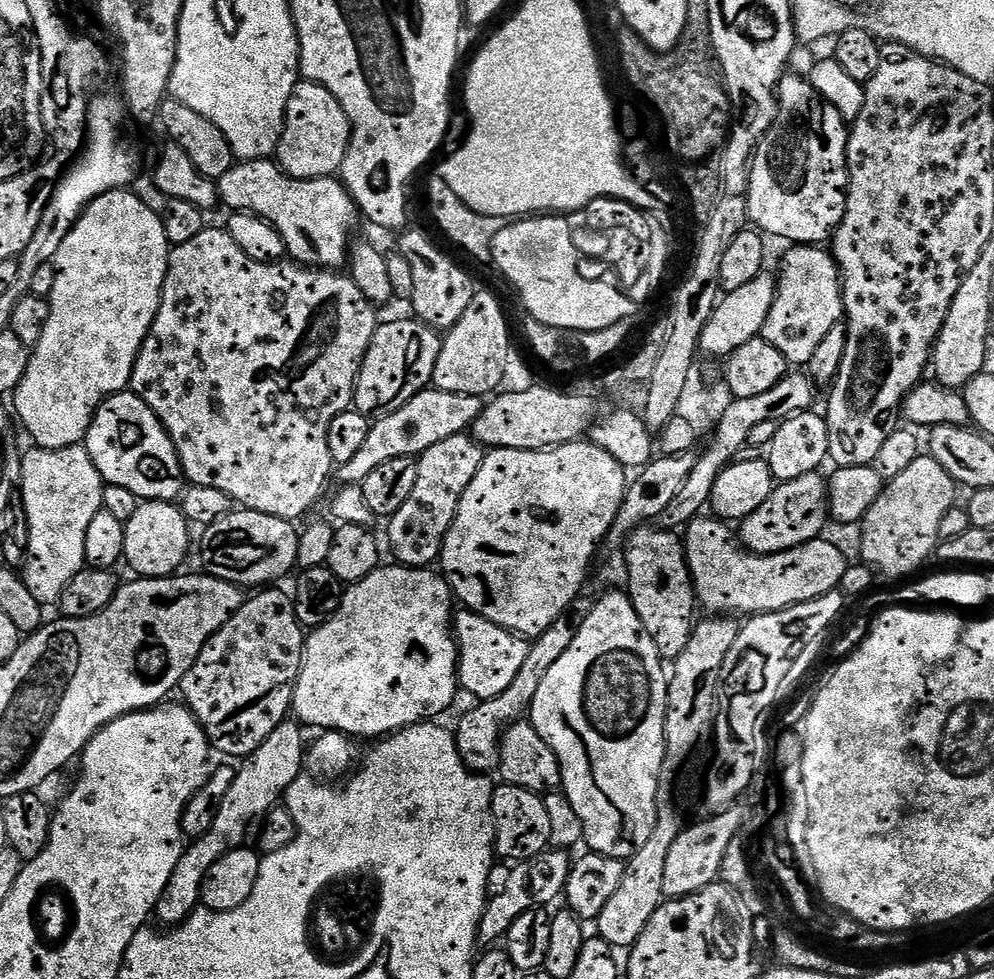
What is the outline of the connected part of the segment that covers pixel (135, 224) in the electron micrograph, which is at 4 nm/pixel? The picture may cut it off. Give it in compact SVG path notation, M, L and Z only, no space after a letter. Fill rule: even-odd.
M121 190L118 192L107 192L99 196L94 203L88 205L84 212L78 218L78 222L71 228L71 230L66 234L66 242L62 242L62 246L58 246L58 254L55 258L56 266L56 277L54 278L54 290L51 296L47 297L48 305L50 306L50 319L46 322L46 330L42 330L42 338L38 338L35 348L31 349L30 355L28 357L28 369L26 374L22 378L22 382L14 393L14 399L16 399L16 412L14 408L14 416L17 421L20 420L24 423L24 428L26 431L32 435L31 443L37 448L74 448L77 447L87 437L90 426L92 425L92 420L96 416L96 411L102 406L102 402L106 402L114 394L125 391L132 383L132 371L136 365L136 359L138 354L142 350L142 346L146 342L146 338L150 334L150 330L154 326L154 318L158 314L160 309L160 299L162 298L162 286L164 285L164 279L166 278L166 270L168 269L168 254L170 251L170 245L168 239L166 238L166 230L164 229L164 221L162 219L161 213L150 210L150 206L146 206L146 202L142 202L132 190Z

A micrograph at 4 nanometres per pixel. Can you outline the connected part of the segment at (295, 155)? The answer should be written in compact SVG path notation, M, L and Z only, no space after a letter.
M297 83L286 106L282 138L280 145L276 147L275 159L284 173L287 176L293 176L295 180L317 180L323 176L335 177L344 167L350 141L352 141L352 127L338 98L334 98L334 94L330 94L330 90L326 90L320 84Z

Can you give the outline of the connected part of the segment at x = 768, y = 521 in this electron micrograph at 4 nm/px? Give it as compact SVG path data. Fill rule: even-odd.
M819 471L802 474L802 478L794 478L777 483L772 489L770 498L754 510L745 520L739 521L738 539L745 549L758 556L773 556L791 548L802 546L811 540L821 539L825 535L824 527L830 524L828 507L829 481L820 477Z

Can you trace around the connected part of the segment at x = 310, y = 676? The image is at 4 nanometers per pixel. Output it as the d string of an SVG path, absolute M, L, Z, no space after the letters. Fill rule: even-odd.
M378 567L369 576L362 578L362 582L347 585L344 601L341 602L339 610L323 626L311 629L307 633L304 641L304 661L300 667L300 677L292 695L291 706L295 719L301 725L307 726L309 729L312 727L320 728L316 730L343 732L349 738L357 738L356 736L383 738L415 724L435 721L455 702L456 692L458 693L458 685L460 683L460 650L456 647L454 635L454 607L452 608L454 597L452 587L449 586L448 581L444 579L439 571L429 570L428 568L395 567Z

